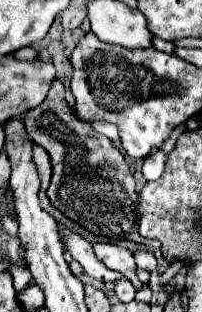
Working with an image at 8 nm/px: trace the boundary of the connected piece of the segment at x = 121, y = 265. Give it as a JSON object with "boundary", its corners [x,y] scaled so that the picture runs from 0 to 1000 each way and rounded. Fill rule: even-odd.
{"boundary":[[[465,779],[465,811],[475,824],[525,843],[535,862],[574,862],[594,875],[624,875],[624,888],[653,904],[668,929],[688,929],[733,910],[703,907],[673,875],[673,843],[663,843],[663,817],[594,792],[594,785],[525,785],[525,779]]]}

